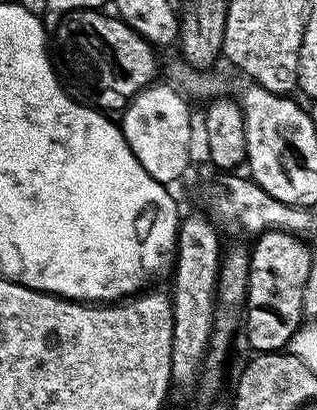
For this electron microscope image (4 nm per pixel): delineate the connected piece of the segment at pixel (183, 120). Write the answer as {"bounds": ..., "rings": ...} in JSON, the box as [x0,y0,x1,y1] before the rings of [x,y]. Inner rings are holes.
{"bounds":[120,85,190,185],"rings":[[[151,85],[146,87],[133,99],[129,100],[126,112],[120,118],[122,136],[128,141],[136,161],[144,165],[144,169],[156,181],[170,185],[173,179],[178,179],[186,171],[186,166],[190,163],[190,107],[183,96],[179,95],[173,87],[169,85]]]}

